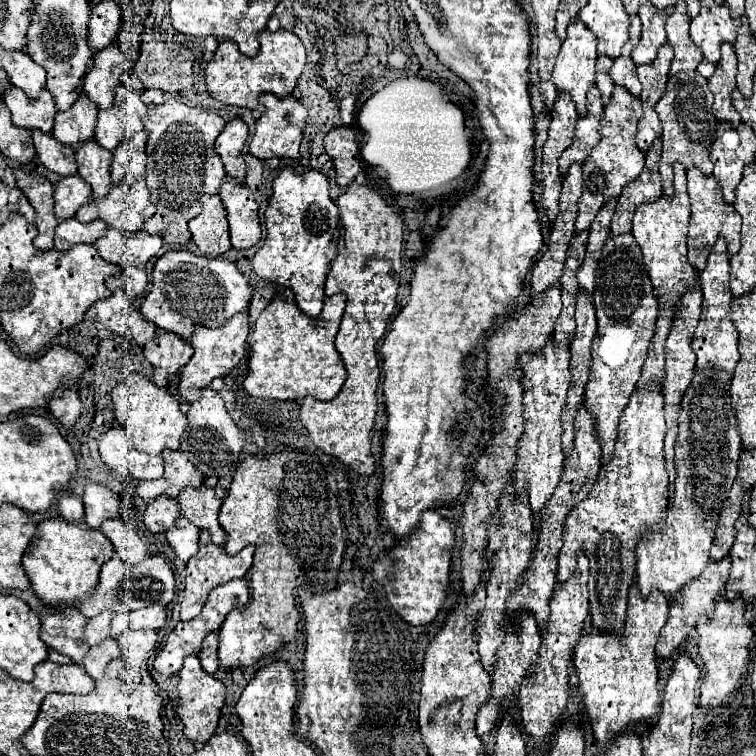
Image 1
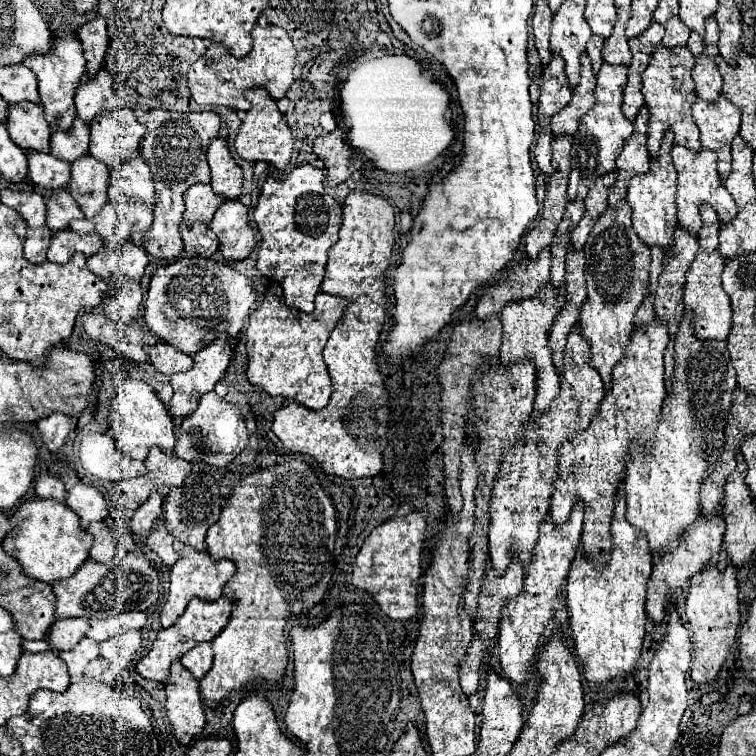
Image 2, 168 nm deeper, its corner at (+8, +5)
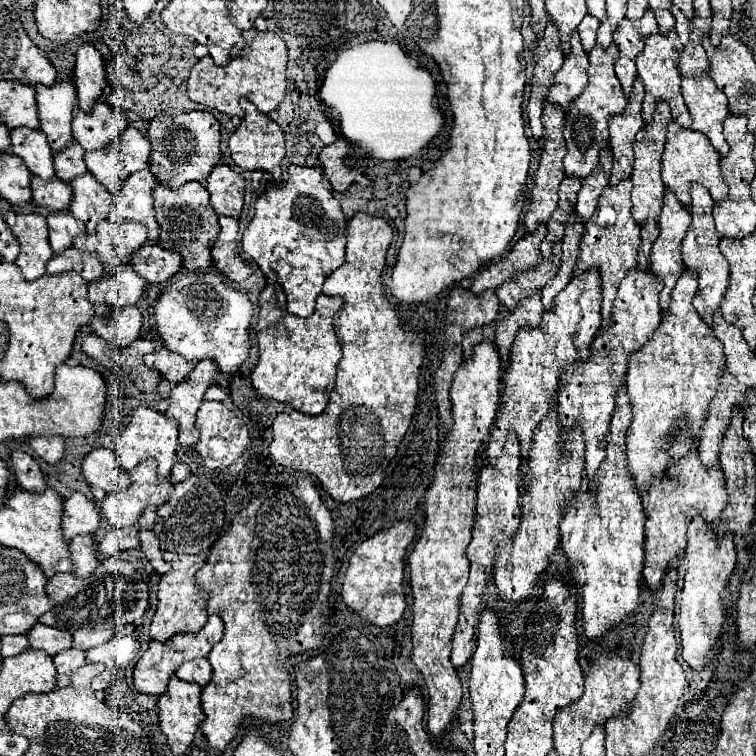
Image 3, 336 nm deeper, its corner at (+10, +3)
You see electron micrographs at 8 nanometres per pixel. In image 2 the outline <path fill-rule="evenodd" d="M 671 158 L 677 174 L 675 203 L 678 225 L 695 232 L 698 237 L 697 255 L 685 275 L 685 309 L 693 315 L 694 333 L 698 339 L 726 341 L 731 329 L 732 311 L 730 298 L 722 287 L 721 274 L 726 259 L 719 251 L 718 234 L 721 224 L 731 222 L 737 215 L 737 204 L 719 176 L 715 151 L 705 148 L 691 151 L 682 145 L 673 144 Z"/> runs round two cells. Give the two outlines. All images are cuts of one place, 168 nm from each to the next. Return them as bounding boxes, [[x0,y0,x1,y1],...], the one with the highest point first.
[[671,144,737,234],[684,205,732,341]]

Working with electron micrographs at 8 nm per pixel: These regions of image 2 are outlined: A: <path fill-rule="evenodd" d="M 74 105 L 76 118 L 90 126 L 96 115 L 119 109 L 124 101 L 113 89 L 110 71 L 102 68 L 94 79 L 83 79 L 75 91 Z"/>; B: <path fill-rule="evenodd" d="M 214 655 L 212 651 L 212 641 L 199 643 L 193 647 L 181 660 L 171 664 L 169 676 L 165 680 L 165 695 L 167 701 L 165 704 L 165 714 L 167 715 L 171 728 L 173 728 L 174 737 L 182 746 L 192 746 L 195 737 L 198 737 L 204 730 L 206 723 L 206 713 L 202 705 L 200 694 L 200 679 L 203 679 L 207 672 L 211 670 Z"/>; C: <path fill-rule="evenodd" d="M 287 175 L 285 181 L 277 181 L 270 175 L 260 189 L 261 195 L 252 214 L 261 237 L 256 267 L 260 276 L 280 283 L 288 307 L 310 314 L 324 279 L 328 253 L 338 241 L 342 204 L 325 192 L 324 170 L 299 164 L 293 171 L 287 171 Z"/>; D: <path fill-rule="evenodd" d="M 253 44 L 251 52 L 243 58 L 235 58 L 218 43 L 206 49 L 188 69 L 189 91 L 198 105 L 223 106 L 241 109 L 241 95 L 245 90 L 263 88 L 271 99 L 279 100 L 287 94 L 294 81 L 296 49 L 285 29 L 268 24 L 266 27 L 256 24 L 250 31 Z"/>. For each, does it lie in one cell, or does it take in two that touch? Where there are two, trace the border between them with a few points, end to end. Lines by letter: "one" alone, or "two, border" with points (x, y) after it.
A: one
B: two, border (180, 660), (180, 663), (199, 680)
C: one
D: one

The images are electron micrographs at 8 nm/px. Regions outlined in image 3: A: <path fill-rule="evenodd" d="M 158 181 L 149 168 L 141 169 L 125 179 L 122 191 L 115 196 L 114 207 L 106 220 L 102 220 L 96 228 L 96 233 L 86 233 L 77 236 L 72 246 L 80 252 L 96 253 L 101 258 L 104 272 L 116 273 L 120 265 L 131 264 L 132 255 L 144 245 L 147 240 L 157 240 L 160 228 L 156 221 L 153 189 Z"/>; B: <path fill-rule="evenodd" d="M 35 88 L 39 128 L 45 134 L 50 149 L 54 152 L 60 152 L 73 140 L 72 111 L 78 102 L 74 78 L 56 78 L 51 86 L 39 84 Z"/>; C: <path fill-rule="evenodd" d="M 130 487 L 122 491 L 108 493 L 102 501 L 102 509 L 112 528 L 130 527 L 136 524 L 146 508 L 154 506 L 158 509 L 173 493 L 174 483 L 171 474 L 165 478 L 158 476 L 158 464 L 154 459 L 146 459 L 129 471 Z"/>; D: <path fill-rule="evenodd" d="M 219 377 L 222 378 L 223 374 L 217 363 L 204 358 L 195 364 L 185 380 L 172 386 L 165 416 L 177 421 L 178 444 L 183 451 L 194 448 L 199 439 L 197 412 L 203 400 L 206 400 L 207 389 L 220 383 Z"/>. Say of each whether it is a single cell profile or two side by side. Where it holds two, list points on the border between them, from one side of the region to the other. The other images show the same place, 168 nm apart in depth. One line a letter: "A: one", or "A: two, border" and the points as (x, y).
A: two, border (107, 219), (115, 221), (122, 219), (136, 220), (145, 227), (148, 239)
B: one
C: one
D: one

